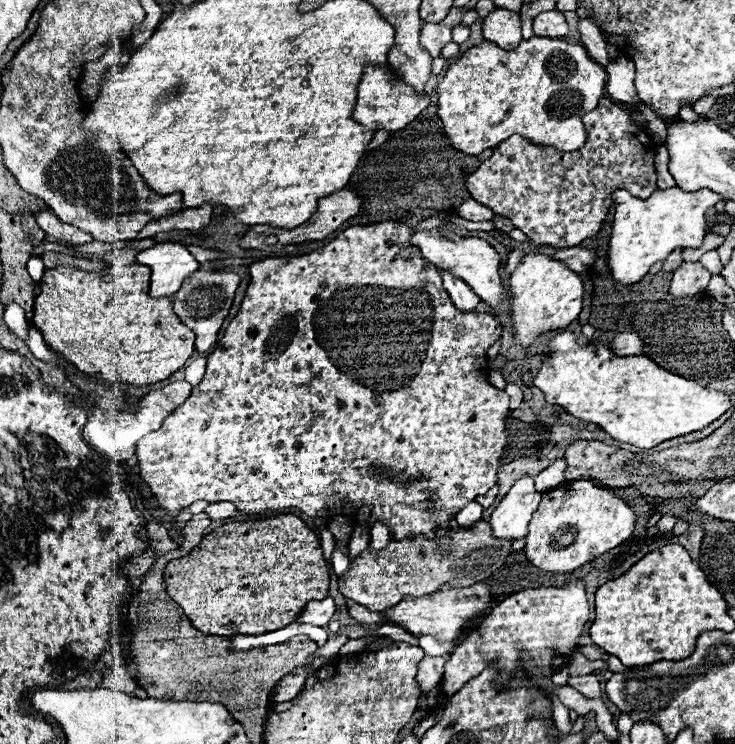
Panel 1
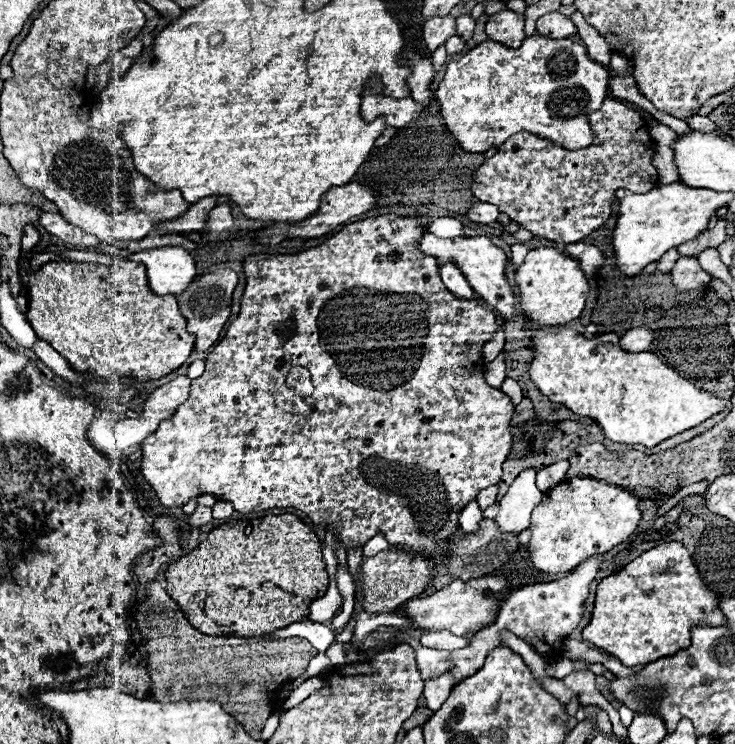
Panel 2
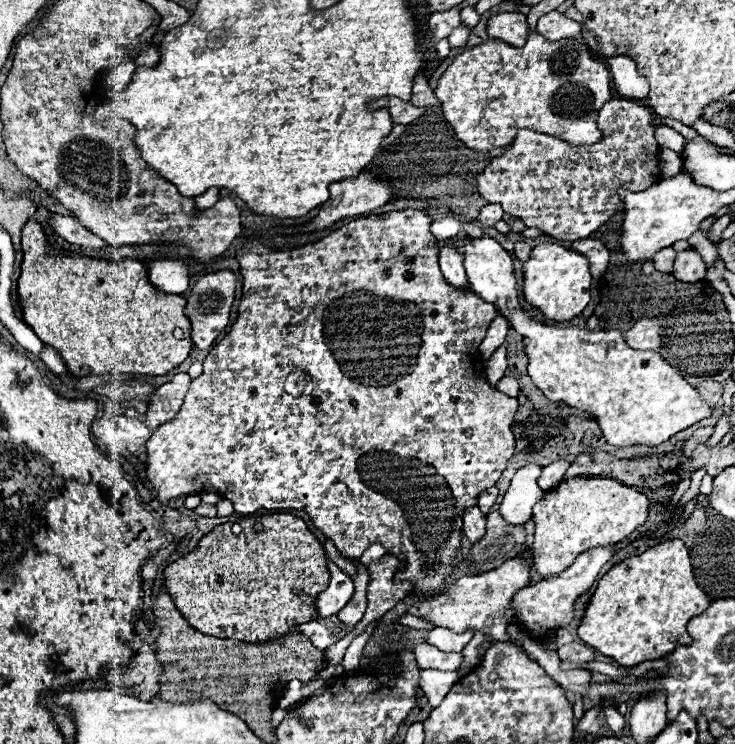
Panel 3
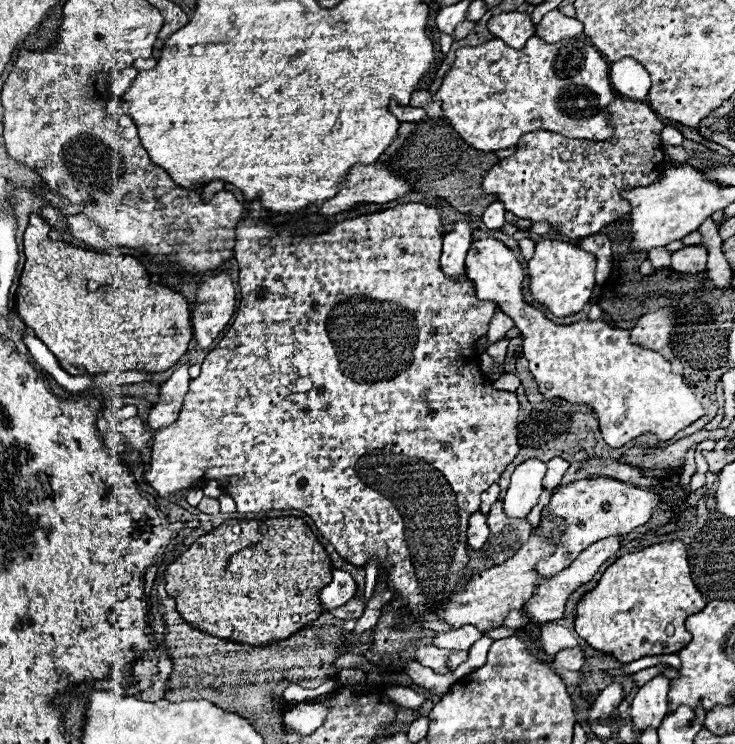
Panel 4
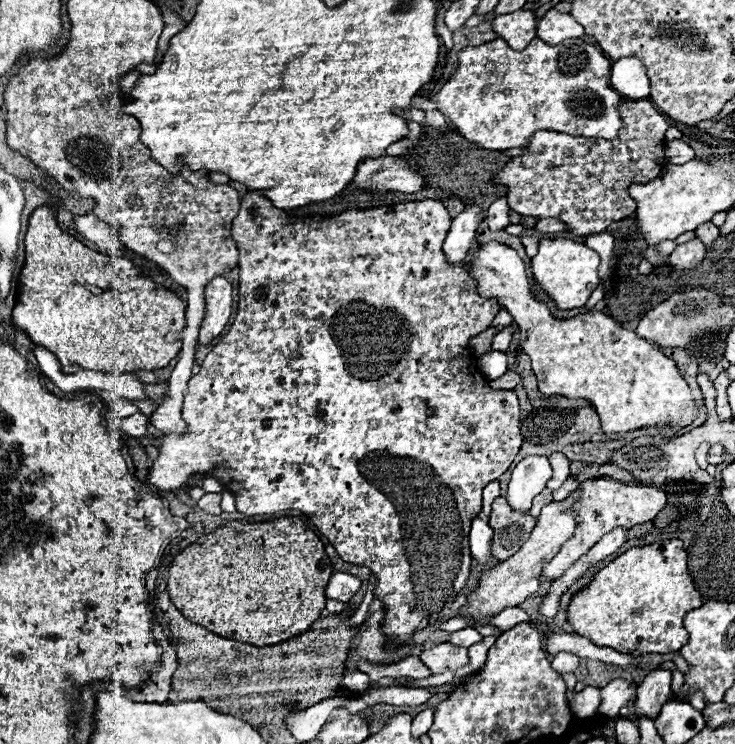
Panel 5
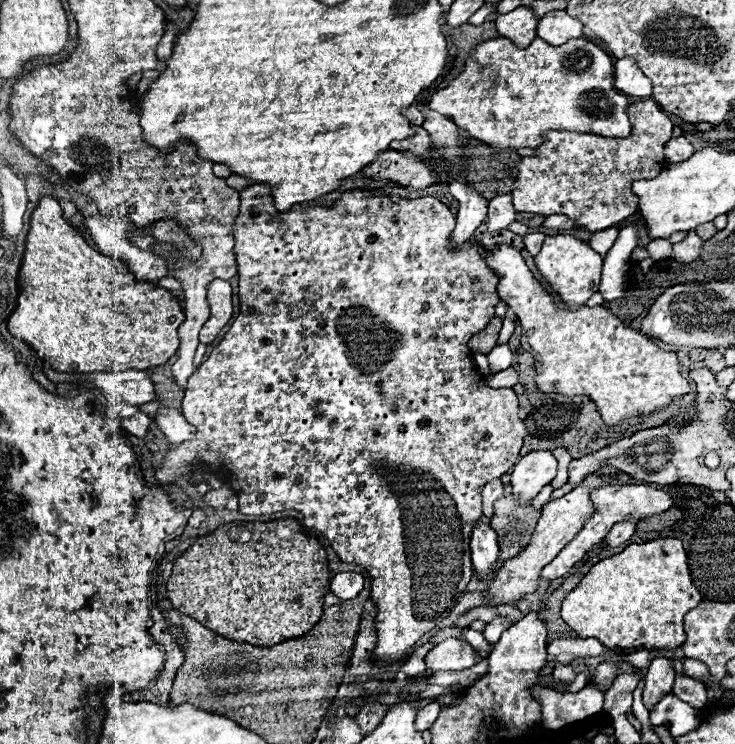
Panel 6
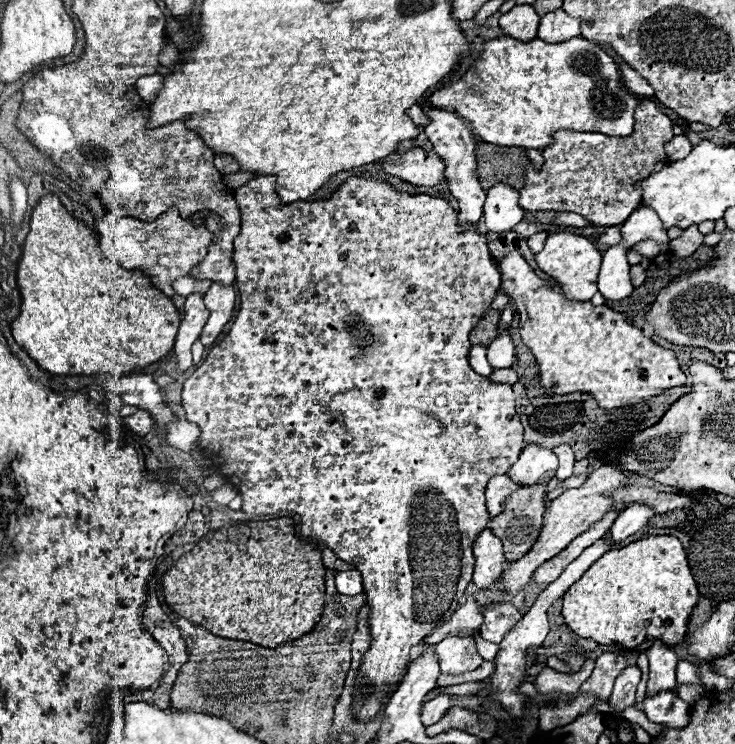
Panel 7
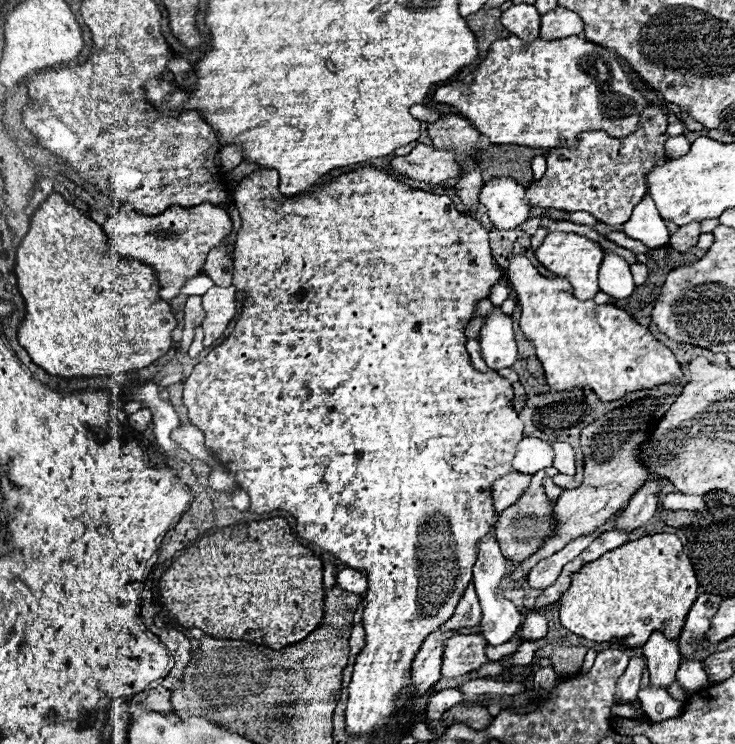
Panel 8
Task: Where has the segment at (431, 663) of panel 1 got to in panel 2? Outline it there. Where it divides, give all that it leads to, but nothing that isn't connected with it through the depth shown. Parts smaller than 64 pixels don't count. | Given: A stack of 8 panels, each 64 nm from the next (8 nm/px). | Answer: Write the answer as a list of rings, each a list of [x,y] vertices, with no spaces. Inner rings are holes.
[[[414,646],[416,648],[416,660],[418,660],[418,670],[420,670],[420,676],[422,680],[430,680],[430,678],[436,678],[444,672],[448,672],[450,668],[450,652],[446,650],[430,650],[430,648],[424,648],[424,646]]]

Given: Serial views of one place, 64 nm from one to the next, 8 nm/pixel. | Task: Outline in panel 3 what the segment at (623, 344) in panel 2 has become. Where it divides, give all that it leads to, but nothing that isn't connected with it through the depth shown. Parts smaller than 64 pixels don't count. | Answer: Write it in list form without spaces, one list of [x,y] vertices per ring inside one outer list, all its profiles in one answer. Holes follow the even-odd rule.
[[[644,318],[636,322],[626,334],[626,344],[636,350],[658,350],[660,348],[660,332],[662,328],[658,326],[658,320]]]

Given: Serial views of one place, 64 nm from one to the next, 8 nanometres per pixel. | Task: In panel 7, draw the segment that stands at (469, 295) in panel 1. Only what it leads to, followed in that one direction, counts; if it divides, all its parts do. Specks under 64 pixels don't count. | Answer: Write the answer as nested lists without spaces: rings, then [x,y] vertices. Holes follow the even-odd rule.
[[[430,110],[428,112],[430,122],[424,126],[424,132],[428,134],[430,142],[434,144],[434,152],[444,160],[446,164],[446,182],[450,188],[450,194],[458,200],[460,204],[460,212],[458,212],[458,220],[460,220],[460,232],[464,232],[470,224],[476,226],[482,212],[484,212],[484,202],[486,202],[486,194],[480,188],[478,180],[476,180],[476,160],[474,160],[474,148],[476,148],[476,136],[468,130],[468,126],[464,124],[464,120],[460,120],[456,114],[452,112],[440,112],[440,110]]]

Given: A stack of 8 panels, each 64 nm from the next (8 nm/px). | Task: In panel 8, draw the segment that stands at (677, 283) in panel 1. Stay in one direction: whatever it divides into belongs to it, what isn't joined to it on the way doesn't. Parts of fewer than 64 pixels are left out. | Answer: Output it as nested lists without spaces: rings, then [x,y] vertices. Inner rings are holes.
[[[692,222],[688,226],[680,226],[676,234],[672,234],[670,242],[672,242],[672,248],[678,250],[678,252],[688,252],[690,248],[694,248],[698,244],[698,238],[700,238],[700,224],[698,222]]]

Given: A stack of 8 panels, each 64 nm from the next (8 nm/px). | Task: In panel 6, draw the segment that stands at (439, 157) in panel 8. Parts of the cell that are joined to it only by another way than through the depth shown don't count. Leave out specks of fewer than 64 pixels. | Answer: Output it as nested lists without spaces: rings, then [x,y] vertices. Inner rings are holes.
[[[392,150],[380,154],[368,166],[364,166],[362,178],[380,180],[380,182],[396,182],[408,192],[428,188],[436,182],[430,170],[430,164],[422,162],[416,156],[412,158],[410,154],[400,154]]]

